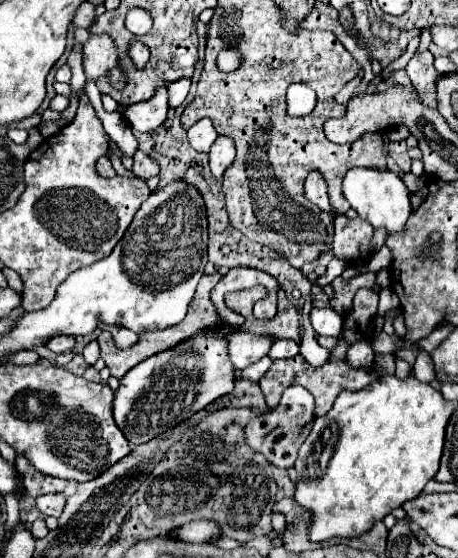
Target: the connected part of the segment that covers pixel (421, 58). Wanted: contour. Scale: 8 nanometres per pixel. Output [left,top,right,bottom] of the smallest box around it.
[405,51,441,109]

